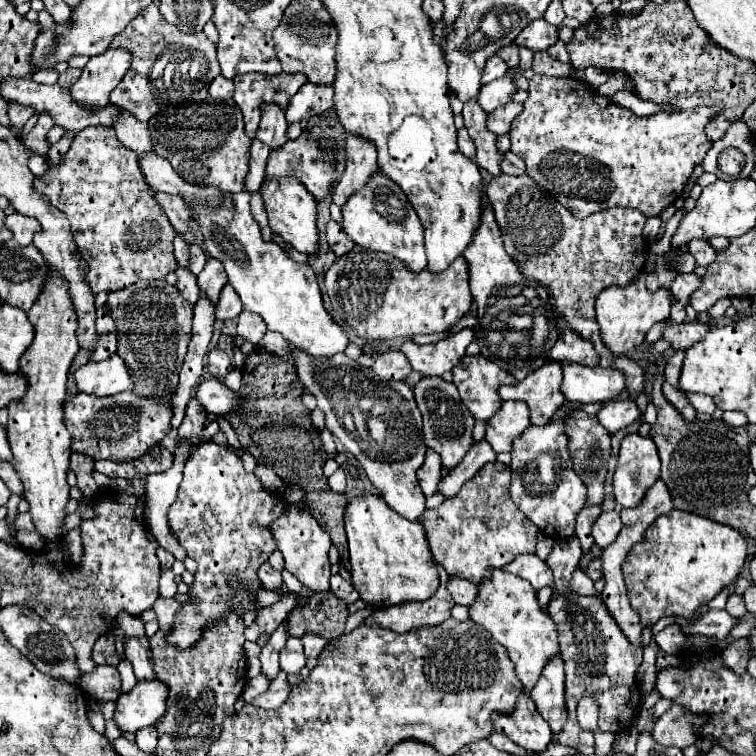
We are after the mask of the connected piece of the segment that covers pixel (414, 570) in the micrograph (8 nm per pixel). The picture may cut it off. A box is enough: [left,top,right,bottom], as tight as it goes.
[345,494,439,606]

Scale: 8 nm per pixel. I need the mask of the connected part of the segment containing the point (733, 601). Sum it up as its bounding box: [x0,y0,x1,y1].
[725,594,747,618]

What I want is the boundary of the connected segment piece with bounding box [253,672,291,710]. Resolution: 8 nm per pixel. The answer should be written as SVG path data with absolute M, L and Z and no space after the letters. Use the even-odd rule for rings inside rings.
M279 672L279 676L275 678L275 682L271 682L269 690L267 690L265 694L257 696L257 698L253 700L253 704L255 704L255 706L261 706L261 708L265 708L265 710L279 708L283 702L287 702L289 694L291 694L291 686L289 686L289 682L287 682L287 674L281 674L281 672Z

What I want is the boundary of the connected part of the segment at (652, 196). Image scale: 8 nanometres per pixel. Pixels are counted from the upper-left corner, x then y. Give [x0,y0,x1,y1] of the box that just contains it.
[511,76,719,218]

